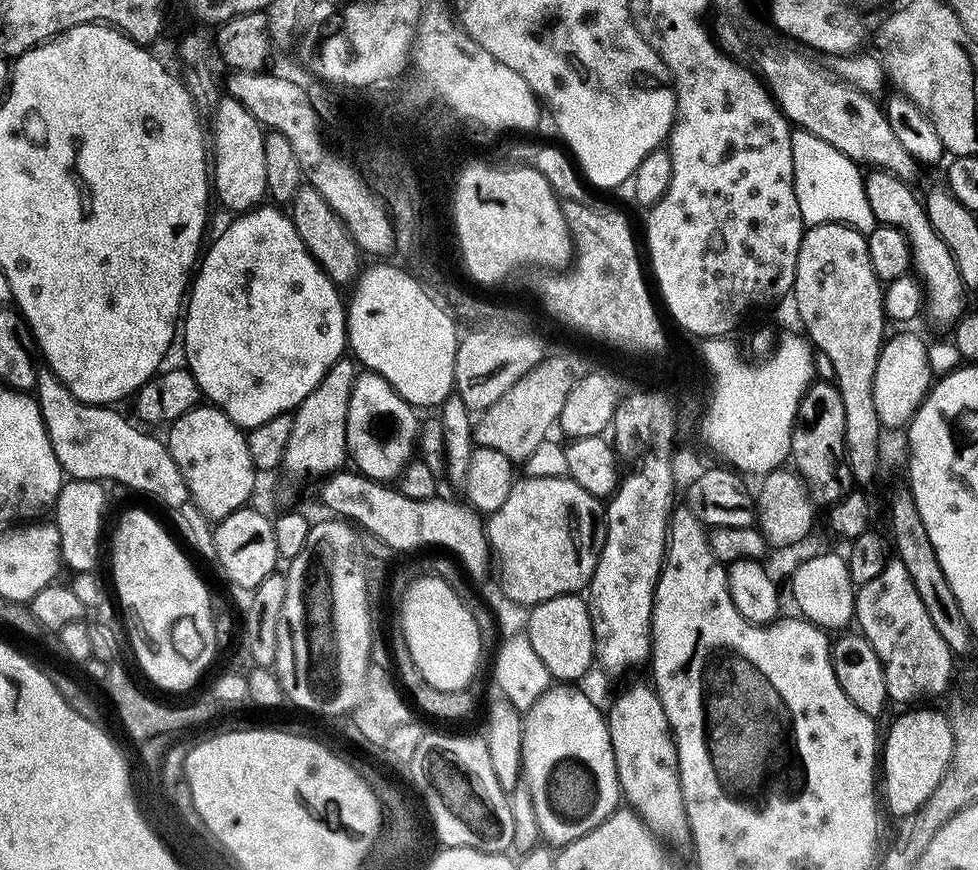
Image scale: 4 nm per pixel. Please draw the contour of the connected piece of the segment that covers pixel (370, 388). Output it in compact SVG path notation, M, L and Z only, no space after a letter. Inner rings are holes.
M367 370L361 371L356 378L356 384L352 388L352 397L350 398L349 420L348 420L348 455L351 463L363 475L368 476L371 480L381 482L396 482L404 476L413 463L414 457L418 452L418 441L422 431L422 420L416 416L411 404L407 404L399 394L376 372Z

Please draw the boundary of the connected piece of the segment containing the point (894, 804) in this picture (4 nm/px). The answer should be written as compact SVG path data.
M918 710L900 717L884 738L882 776L886 778L886 798L896 820L914 815L938 790L947 773L956 740L949 718L936 710Z

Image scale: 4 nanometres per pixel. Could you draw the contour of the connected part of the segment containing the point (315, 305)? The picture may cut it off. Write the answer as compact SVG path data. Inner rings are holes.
M295 229L286 234L286 242L290 244L290 248L294 250L294 254L280 254L278 246L276 246L276 278L264 276L256 290L252 292L252 300L254 306L244 306L244 308L206 308L206 306L198 306L194 304L194 297L189 295L186 300L186 315L182 320L182 344L184 340L184 352L188 355L186 368L192 372L197 384L200 387L203 395L211 401L215 407L224 412L233 424L237 424L242 430L253 430L258 427L266 426L272 419L279 416L287 416L295 413L304 400L310 398L314 394L314 390L318 390L319 384L326 378L329 370L345 359L346 353L349 351L350 345L348 342L348 313L346 311L346 300L340 297L341 289L336 285L331 278L322 270L320 263L310 254L310 250L306 246L306 242L302 242L302 238Z

